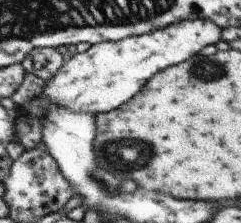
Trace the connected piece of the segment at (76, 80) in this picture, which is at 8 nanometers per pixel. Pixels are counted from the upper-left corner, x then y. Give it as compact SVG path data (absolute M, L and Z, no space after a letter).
M210 19L181 21L146 35L127 37L118 41L105 41L91 45L85 52L76 53L60 71L45 83L42 92L31 99L29 106L16 107L16 141L25 151L43 147L42 119L48 105L62 105L74 113L101 113L122 107L143 91L144 86L160 71L178 65L198 55L203 49L220 43L222 29Z

